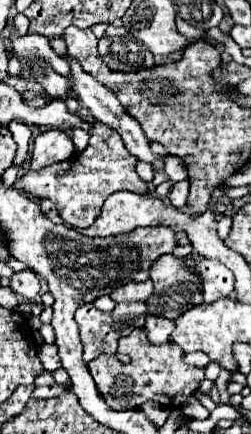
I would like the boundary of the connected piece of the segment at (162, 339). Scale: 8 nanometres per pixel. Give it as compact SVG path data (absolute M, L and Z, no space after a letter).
M147 315L147 321L145 321L145 331L147 331L147 337L151 343L167 343L169 341L169 335L173 333L173 327L175 323L171 319L165 319L165 317L157 317L157 315Z

